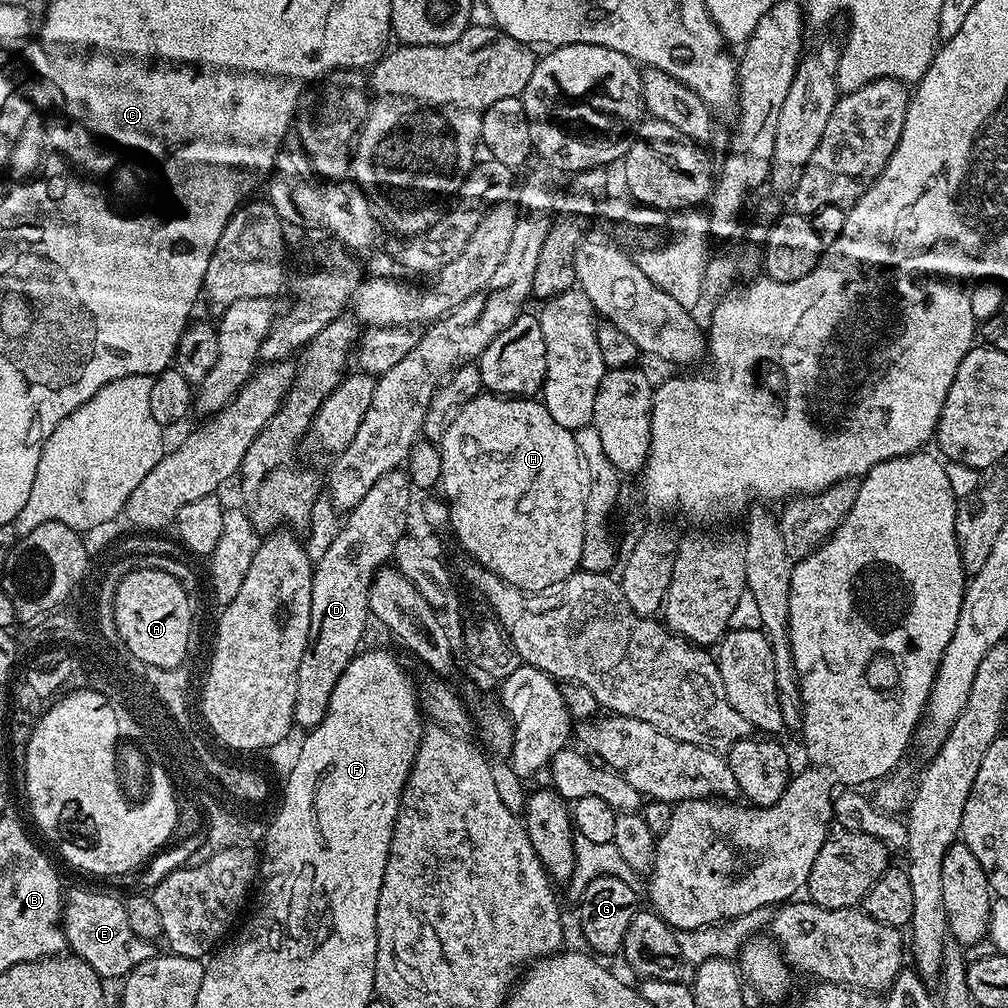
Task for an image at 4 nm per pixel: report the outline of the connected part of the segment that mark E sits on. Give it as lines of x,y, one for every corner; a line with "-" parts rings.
76,888
69,896
67,893
62,904
62,927
71,955
82,958
105,982
119,981
139,964
158,954
153,941
138,938
138,934
130,930
130,922
126,922
124,900
108,892

